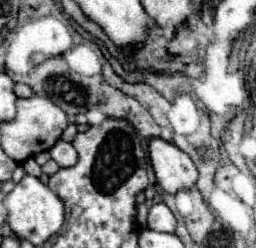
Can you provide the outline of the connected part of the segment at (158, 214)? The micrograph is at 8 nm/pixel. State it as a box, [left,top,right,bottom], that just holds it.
[149,204,177,232]

